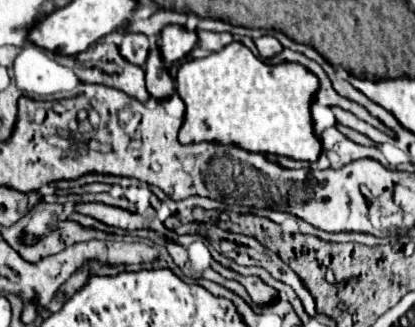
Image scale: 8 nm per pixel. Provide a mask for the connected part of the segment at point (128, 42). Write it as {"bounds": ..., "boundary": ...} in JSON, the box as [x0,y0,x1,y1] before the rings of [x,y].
{"bounds":[119,33,149,65],"boundary":[[[125,33],[119,43],[119,53],[133,65],[143,65],[149,55],[149,39],[141,33]]]}

